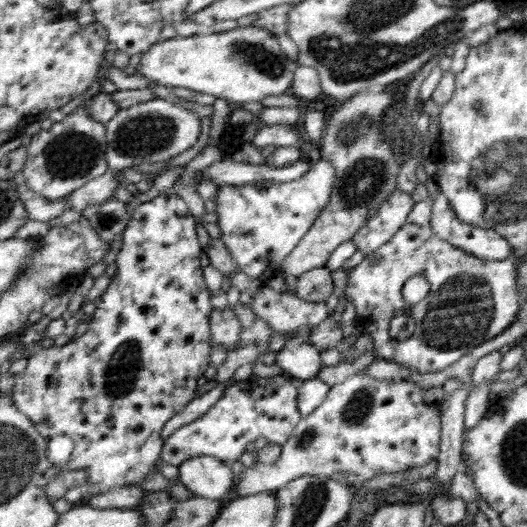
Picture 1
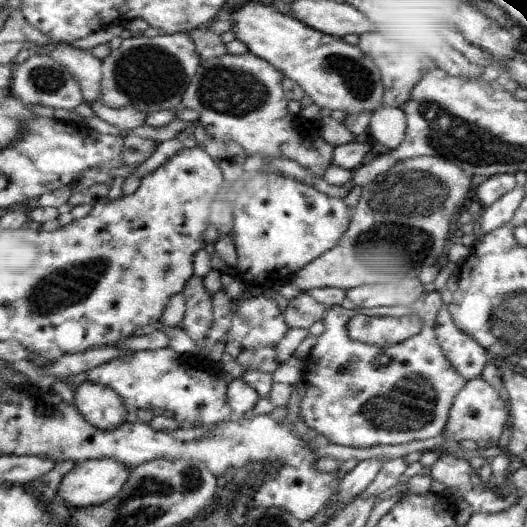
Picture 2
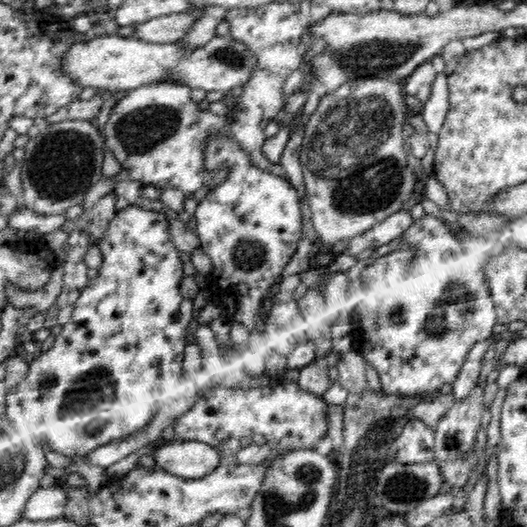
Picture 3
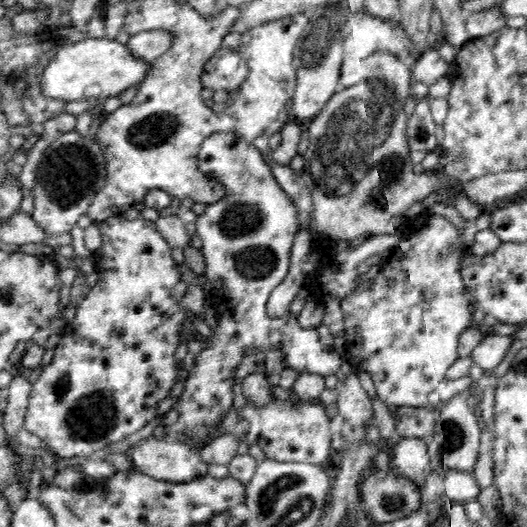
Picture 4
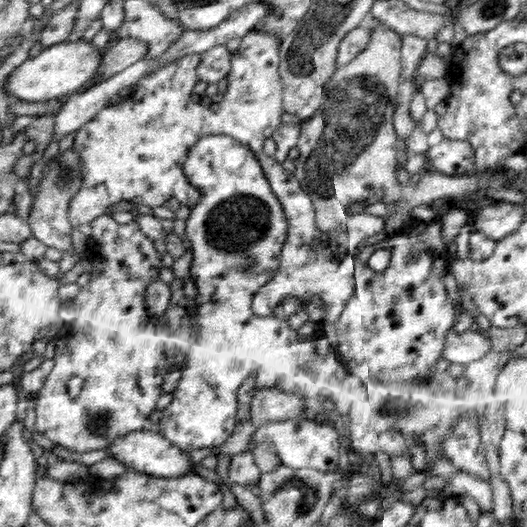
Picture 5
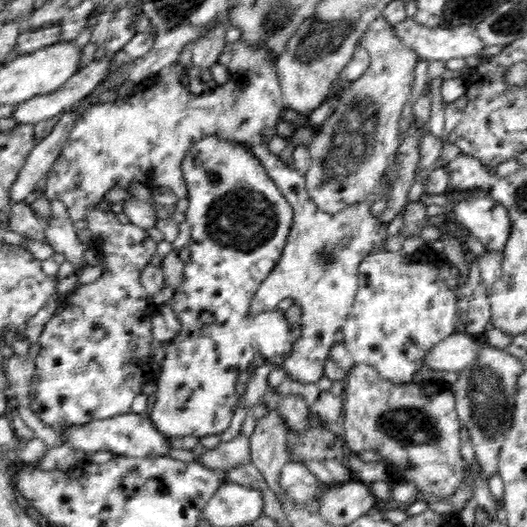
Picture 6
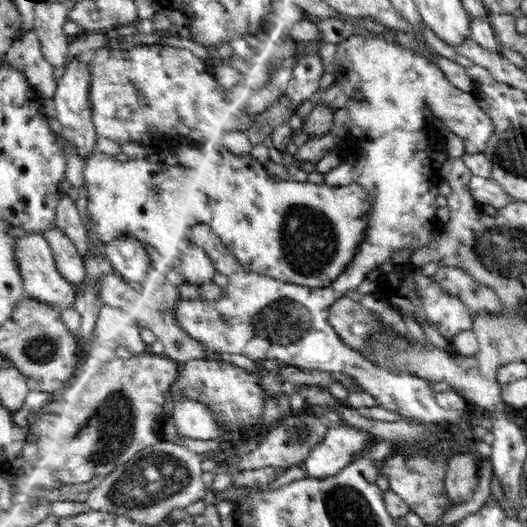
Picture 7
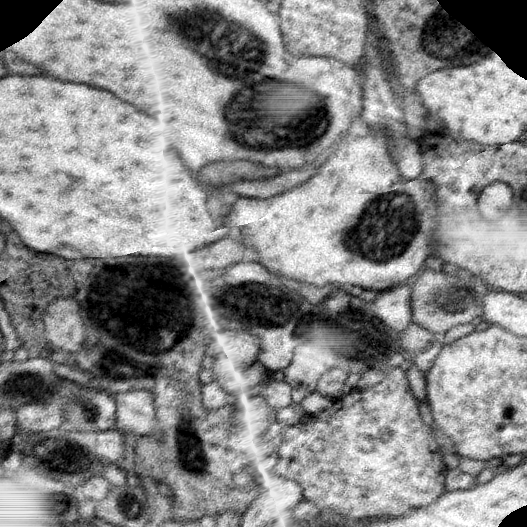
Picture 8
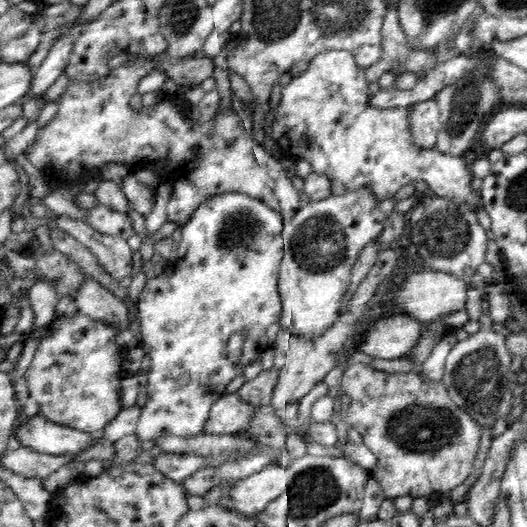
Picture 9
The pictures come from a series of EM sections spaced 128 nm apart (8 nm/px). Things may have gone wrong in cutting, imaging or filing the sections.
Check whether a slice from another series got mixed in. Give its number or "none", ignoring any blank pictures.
8

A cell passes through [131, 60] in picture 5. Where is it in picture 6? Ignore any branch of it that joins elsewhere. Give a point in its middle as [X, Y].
[45, 108]

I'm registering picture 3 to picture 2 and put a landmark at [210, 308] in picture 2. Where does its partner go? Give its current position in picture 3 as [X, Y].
[235, 332]

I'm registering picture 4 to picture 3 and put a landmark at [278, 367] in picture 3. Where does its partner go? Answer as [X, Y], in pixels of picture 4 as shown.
[275, 379]

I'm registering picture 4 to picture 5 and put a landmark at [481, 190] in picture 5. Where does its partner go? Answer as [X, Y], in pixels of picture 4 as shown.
[486, 191]

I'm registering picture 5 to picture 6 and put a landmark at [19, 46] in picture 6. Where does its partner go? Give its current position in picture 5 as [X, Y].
[12, 48]

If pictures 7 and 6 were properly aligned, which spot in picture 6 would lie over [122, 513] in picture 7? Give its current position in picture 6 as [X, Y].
[512, 426]

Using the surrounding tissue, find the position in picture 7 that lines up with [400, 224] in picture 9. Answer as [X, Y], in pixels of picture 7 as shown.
[308, 391]

